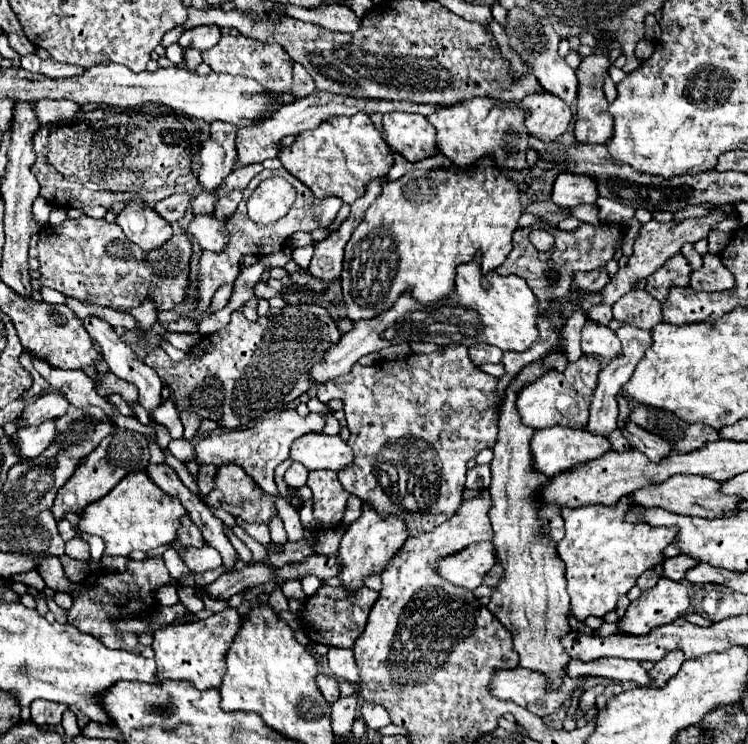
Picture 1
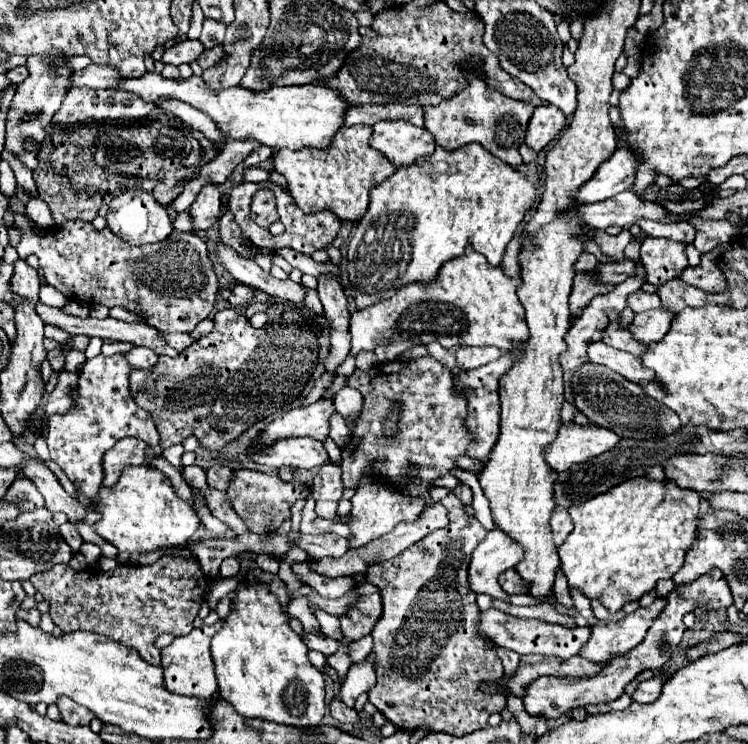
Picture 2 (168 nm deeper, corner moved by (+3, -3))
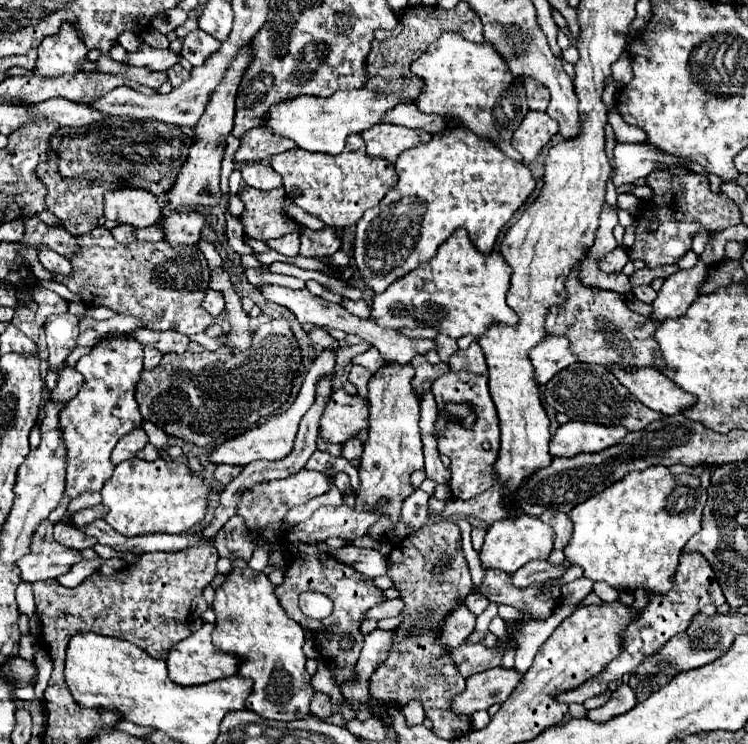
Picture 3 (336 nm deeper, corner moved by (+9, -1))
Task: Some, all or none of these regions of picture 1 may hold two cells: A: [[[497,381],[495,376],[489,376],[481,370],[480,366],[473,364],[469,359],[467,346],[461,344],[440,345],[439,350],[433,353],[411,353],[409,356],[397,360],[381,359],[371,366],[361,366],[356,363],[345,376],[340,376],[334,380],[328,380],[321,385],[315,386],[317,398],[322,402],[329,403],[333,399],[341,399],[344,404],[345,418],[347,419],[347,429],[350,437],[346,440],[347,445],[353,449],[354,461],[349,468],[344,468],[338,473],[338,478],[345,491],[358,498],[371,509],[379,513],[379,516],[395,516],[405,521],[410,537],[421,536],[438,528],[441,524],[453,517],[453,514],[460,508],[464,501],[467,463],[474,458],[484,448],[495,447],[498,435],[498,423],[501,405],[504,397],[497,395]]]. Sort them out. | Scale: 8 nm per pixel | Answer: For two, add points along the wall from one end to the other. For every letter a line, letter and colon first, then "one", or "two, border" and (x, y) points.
A: one

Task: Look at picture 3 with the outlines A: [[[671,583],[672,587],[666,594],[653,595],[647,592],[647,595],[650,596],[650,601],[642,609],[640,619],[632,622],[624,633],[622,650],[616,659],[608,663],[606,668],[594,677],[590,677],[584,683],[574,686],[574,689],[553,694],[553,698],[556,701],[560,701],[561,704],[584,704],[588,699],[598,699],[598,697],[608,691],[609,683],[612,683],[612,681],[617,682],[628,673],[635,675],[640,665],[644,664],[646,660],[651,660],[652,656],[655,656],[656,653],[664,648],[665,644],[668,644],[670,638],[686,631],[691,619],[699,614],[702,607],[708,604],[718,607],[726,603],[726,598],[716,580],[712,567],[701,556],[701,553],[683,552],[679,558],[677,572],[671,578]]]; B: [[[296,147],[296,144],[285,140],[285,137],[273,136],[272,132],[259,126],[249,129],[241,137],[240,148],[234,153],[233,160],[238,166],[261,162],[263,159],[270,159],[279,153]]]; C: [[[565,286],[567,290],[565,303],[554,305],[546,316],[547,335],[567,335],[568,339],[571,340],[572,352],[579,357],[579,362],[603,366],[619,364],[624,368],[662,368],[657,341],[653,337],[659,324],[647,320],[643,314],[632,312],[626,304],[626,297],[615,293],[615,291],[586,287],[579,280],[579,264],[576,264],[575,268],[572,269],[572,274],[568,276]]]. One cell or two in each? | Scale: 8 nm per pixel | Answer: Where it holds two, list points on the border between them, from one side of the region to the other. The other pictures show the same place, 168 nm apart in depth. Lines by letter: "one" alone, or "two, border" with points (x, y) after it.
A: one
B: one
C: one

